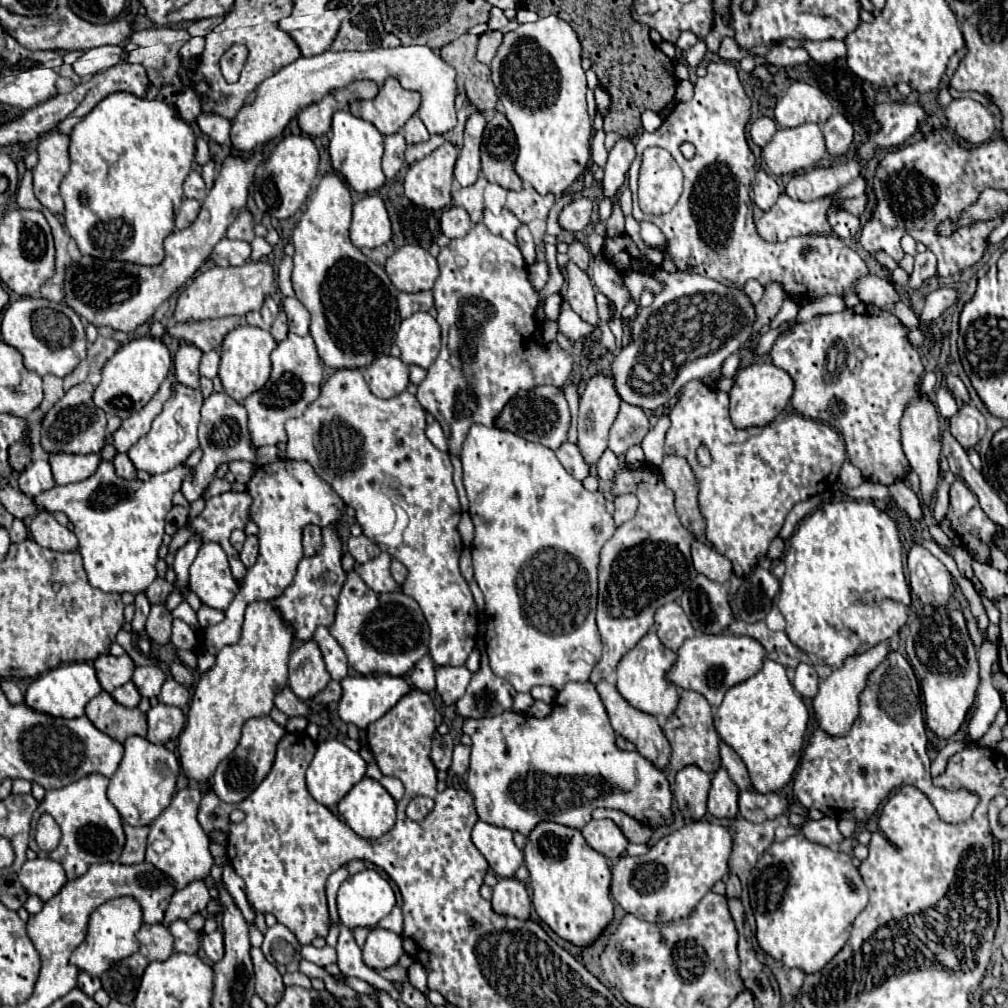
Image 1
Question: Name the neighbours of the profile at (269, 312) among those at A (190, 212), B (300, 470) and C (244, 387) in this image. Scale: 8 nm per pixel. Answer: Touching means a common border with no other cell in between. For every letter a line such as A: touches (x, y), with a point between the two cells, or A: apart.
A: apart
B: apart
C: touches (256, 326)

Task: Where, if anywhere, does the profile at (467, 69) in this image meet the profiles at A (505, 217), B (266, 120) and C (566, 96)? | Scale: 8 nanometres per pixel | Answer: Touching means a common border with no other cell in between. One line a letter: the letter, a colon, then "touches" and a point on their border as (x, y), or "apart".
A: apart
B: touches (453, 69)
C: touches (493, 84)

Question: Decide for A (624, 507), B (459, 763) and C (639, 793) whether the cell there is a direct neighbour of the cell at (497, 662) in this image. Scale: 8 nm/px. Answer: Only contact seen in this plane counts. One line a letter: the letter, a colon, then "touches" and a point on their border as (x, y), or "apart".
A: touches (614, 521)
B: apart
C: touches (572, 681)

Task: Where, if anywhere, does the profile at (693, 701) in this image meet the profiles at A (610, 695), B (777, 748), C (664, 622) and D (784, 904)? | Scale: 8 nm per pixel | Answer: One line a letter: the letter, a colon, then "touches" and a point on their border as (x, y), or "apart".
A: touches (668, 742)
B: touches (714, 726)
C: apart
D: apart

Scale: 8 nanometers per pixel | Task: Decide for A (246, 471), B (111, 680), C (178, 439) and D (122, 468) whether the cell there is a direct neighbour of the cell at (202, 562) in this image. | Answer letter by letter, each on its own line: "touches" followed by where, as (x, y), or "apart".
A: apart
B: apart
C: apart
D: apart

